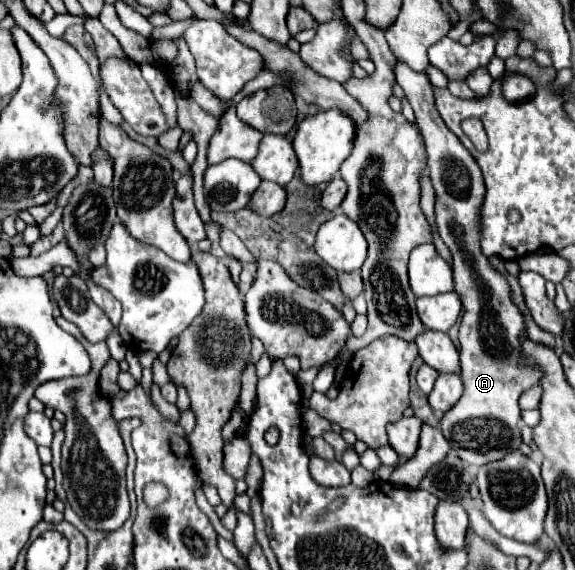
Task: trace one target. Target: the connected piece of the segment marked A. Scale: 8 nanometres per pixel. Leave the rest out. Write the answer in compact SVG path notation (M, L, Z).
M404 62L396 64L396 82L402 86L414 116L416 116L416 124L424 136L424 144L426 144L426 152L428 152L428 176L430 182L436 190L436 228L440 238L444 240L444 244L450 248L454 264L454 292L460 296L462 306L464 306L464 316L462 316L462 324L460 324L460 364L462 364L462 384L464 384L464 394L462 398L456 402L456 406L452 406L452 410L448 410L440 422L442 434L444 438L450 442L450 446L456 450L456 454L460 458L464 458L464 462L472 464L472 466L484 466L488 462L500 460L506 454L514 452L522 438L520 438L520 430L518 430L518 422L520 422L520 406L518 406L518 398L532 386L540 384L544 370L534 362L534 358L526 358L524 350L522 350L522 338L528 338L528 330L526 330L526 318L524 312L514 304L512 300L512 288L506 280L504 274L500 274L488 260L488 256L482 254L480 248L480 212L482 212L482 204L484 204L484 194L486 194L486 186L482 180L482 172L480 166L476 164L476 160L472 158L472 154L462 146L462 142L456 138L456 134L452 134L446 126L444 120L440 118L436 106L434 106L434 98L432 98L432 84L428 80L428 76L424 72L416 72L410 66L404 66Z

